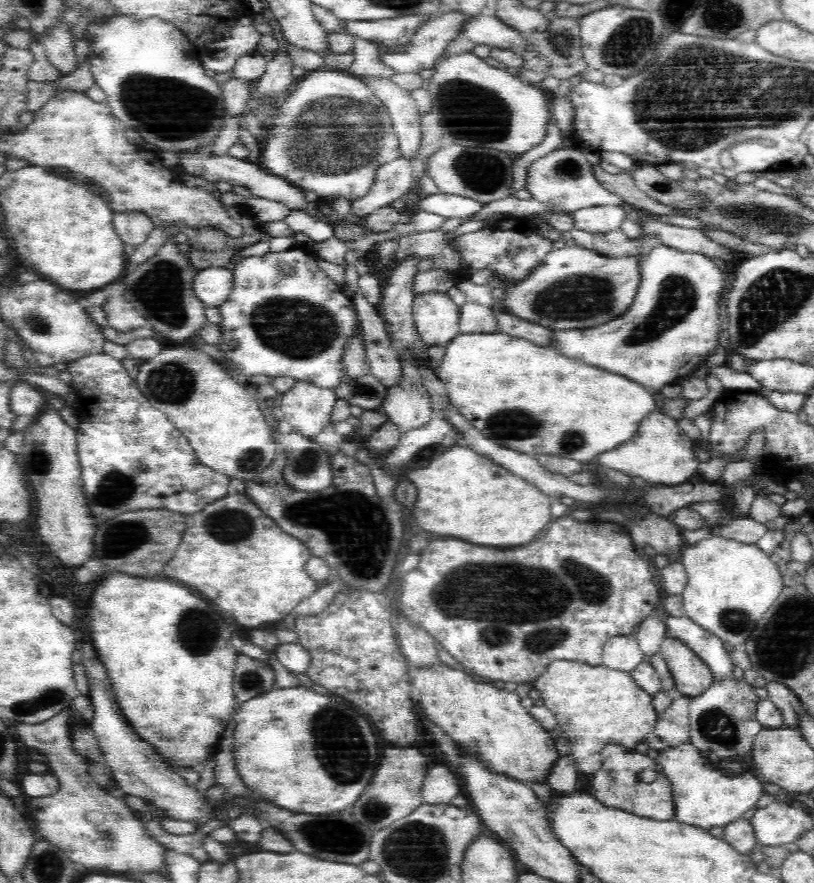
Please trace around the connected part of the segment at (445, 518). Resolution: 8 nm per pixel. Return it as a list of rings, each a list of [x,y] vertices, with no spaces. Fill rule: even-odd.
[[[463,443],[448,448],[436,460],[432,460],[426,468],[414,470],[406,477],[415,484],[417,496],[410,514],[416,519],[416,524],[426,532],[436,532],[440,536],[454,536],[460,540],[468,540],[472,544],[482,546],[520,546],[530,544],[545,530],[550,518],[550,506],[554,498],[546,493],[542,494],[537,485],[508,472],[497,461],[486,460],[478,452]]]

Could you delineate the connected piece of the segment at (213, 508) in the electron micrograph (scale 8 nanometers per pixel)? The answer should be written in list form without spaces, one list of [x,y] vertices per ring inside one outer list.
[[[227,493],[206,508],[184,515],[184,518],[187,527],[182,542],[168,566],[164,566],[164,576],[196,588],[202,596],[220,606],[220,610],[234,614],[238,624],[254,629],[265,622],[280,620],[320,587],[305,569],[313,555],[310,549],[292,533],[282,529],[245,493]]]

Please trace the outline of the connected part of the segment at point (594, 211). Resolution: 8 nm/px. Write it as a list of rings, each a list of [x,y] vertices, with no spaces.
[[[602,205],[597,207],[580,208],[572,212],[574,228],[586,232],[608,232],[618,230],[629,208],[626,206]]]

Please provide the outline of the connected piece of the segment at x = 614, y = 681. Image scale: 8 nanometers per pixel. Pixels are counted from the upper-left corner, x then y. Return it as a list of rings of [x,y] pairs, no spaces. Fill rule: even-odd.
[[[555,660],[545,668],[531,684],[540,692],[542,702],[558,719],[560,733],[564,732],[572,740],[571,756],[575,758],[577,769],[586,774],[594,774],[602,766],[600,750],[606,744],[622,744],[624,748],[634,749],[643,742],[656,726],[659,714],[652,706],[653,695],[646,692],[641,685],[636,684],[630,672],[614,670],[606,665],[589,665],[575,660]]]

